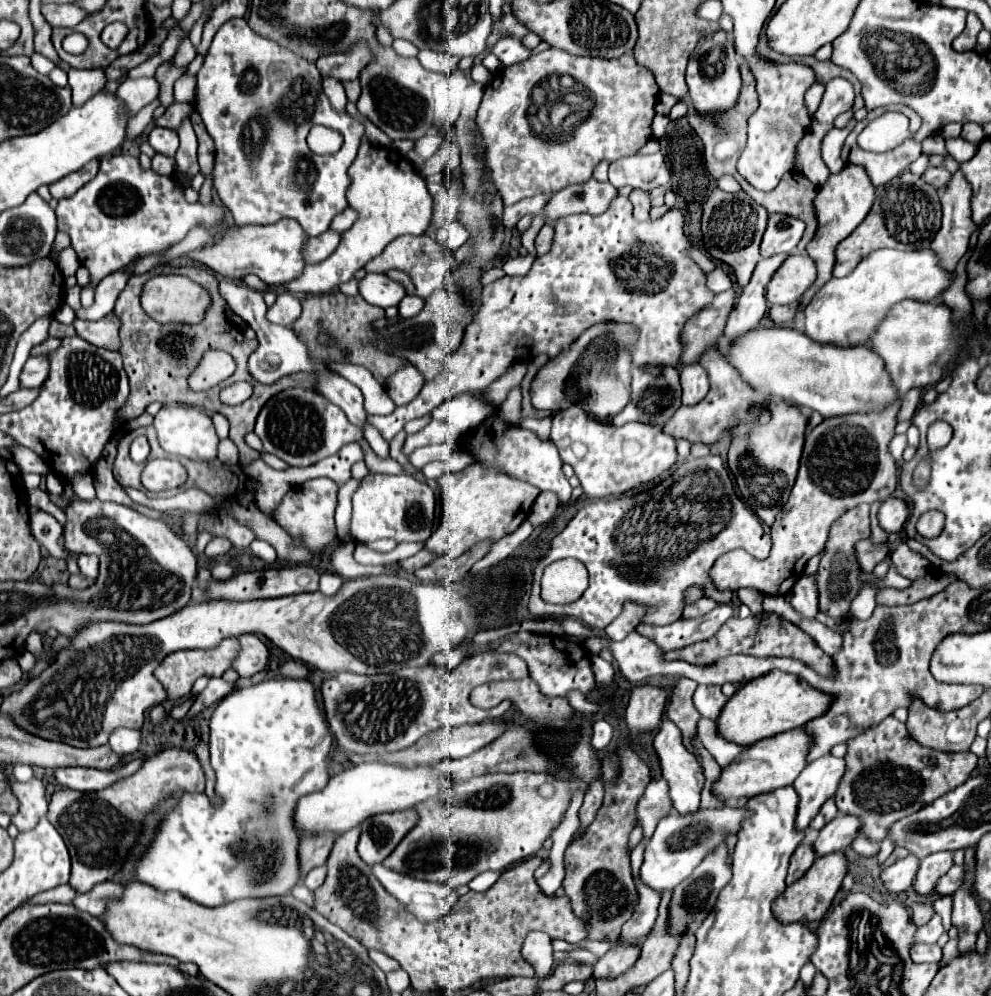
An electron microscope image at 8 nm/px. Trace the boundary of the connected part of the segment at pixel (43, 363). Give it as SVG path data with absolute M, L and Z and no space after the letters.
M45 355L41 357L31 357L27 359L21 375L19 375L19 385L25 389L33 389L33 387L41 387L41 383L45 381L45 375L49 375L49 361Z

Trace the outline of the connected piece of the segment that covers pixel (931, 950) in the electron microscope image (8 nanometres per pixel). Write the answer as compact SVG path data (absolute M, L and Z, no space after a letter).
M913 945L911 959L915 963L935 963L935 965L939 965L941 959L943 959L943 953L941 953L939 945Z

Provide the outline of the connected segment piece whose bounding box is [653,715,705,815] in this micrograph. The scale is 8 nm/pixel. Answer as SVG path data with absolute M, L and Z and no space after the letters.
M663 715L663 721L661 721L661 729L659 733L655 735L653 739L653 749L659 757L659 765L661 765L661 777L667 781L669 785L669 797L673 801L673 807L685 815L689 811L697 811L699 809L699 797L701 797L701 791L703 791L703 783L705 783L705 777L703 777L703 769L701 769L701 763L699 759L683 745L683 737L681 737L681 731L671 723L671 719L667 719L667 715Z

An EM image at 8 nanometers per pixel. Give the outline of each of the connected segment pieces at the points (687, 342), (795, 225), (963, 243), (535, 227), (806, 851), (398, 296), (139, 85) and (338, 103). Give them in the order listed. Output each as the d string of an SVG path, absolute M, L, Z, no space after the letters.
M723 291L713 297L713 303L709 303L705 309L701 309L697 315L693 315L683 331L681 331L681 363L677 367L685 367L689 363L697 363L701 353L723 333L725 319L729 311L733 309L735 291Z
M769 215L767 231L761 241L761 255L771 257L777 253L791 253L805 231L805 223L789 215Z
M955 173L947 183L947 191L941 197L943 205L943 225L935 235L931 249L941 261L945 271L955 271L959 259L967 253L969 237L975 231L971 221L971 187L965 183L965 177Z
M535 218L532 220L530 227L521 235L522 245L531 255L535 255L535 257L537 256L537 254L534 241L543 225L544 218Z
M801 843L797 849L795 849L795 853L791 855L791 863L789 863L789 875L787 875L787 883L793 883L793 881L797 881L811 865L813 865L813 861L815 861L815 849L813 849L813 845L809 845L809 843Z
M367 273L359 281L359 295L377 307L395 307L405 297L405 287L383 273Z
M153 77L151 79L125 79L115 93L117 93L117 99L121 99L125 103L127 115L133 117L145 105L149 105L149 103L153 103L153 99L157 99L159 85Z
M325 79L323 81L323 91L329 97L333 109L339 111L339 113L343 113L345 111L345 105L347 105L347 97L345 97L343 85L337 83L337 81L333 81L333 79Z

